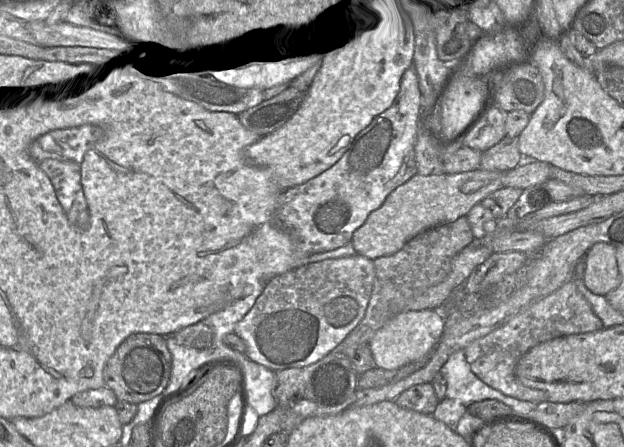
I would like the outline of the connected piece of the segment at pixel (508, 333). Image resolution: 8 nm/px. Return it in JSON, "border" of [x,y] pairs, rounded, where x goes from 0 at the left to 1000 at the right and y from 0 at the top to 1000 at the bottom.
{"border":[[[920,622],[832,698],[804,732],[753,767],[744,790],[755,830],[779,861],[830,895],[867,902],[877,897],[875,879],[840,864],[827,843],[825,828],[832,803],[867,767],[902,752],[962,740],[966,734],[965,718],[926,649]]]}

